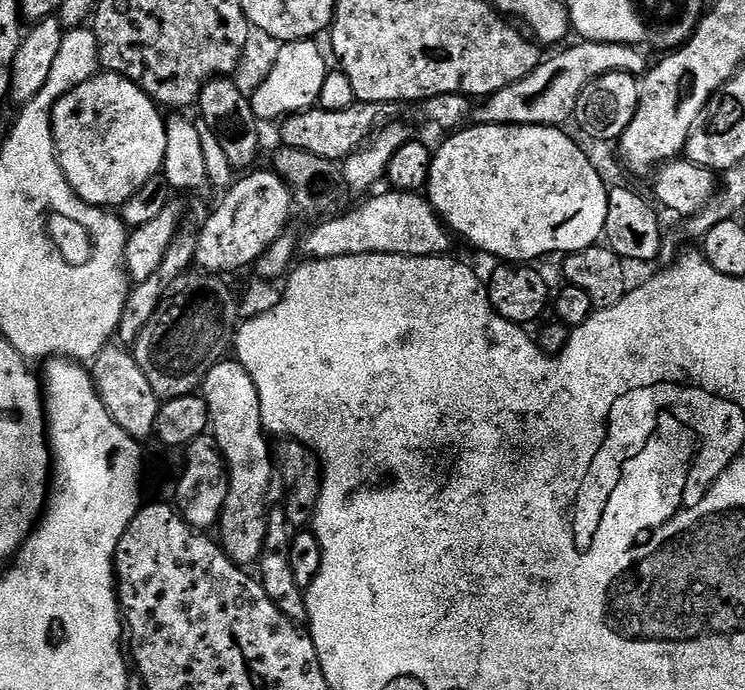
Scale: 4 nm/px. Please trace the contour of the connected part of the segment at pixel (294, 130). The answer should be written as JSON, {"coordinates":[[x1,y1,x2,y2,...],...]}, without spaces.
{"coordinates":[[355,103,346,106,346,110,331,112,322,107,308,108,304,112,296,112,284,117,280,128,280,144,286,148,302,150,314,154,318,158,326,158,333,162,343,162,347,156,354,154,372,139,381,126,389,123,389,105]]}

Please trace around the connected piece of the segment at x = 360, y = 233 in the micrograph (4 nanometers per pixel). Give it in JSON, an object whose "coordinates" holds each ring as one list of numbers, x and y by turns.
{"coordinates":[[387,190,381,196,372,194,361,208,348,212,345,216,333,215,319,221,317,228,312,228,302,236,302,252,308,260,329,260,330,258,346,258,362,254,390,254,391,256,442,256,449,251,453,233,448,231,443,220,436,215,432,204,419,192,398,192]]}

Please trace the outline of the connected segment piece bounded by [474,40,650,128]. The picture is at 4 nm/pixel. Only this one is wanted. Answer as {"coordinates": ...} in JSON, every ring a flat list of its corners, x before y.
{"coordinates":[[580,40,575,43,569,43,567,47,560,50,565,50,565,52,560,52,557,56,550,57,549,60,548,57,541,59,540,65,530,74,526,74,526,78,522,78,502,90,498,90,493,96,487,97,481,103,484,105,481,108,479,105,475,109,475,123,489,124,490,126,546,126,547,128,564,126,567,125,567,120,569,123,573,119,578,106,578,98,582,94,582,90,586,90,586,86,590,86,590,82,594,82,602,74,610,74,611,72,625,72,640,78,650,67,650,60,643,56,645,53,635,44,599,44,593,40]]}

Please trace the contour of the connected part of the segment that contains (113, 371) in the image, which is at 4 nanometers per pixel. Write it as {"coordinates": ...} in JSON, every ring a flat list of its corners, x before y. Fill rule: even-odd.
{"coordinates":[[124,346,103,348,91,361,90,371,92,381,96,383,96,393,100,396,102,406,106,406,110,418,114,418,117,426,126,430,126,434,135,440,147,441,147,436,153,435,154,422,162,401,154,394,146,374,142,374,142,366,138,366,135,355]]}

